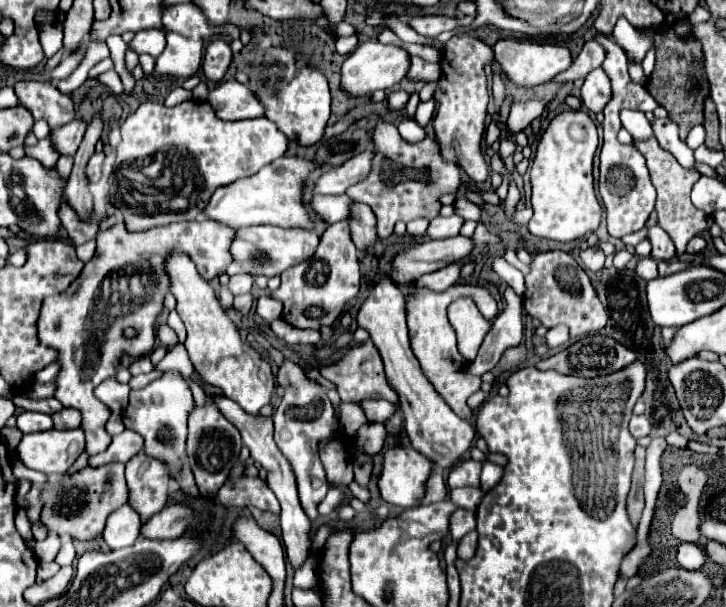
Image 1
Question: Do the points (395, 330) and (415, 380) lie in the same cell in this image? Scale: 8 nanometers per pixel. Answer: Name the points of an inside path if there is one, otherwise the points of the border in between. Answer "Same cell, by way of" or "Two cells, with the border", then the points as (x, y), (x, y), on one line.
Same cell, by way of (391, 334)

